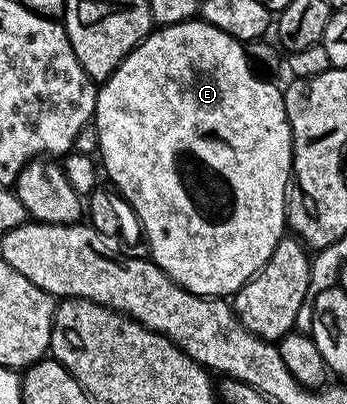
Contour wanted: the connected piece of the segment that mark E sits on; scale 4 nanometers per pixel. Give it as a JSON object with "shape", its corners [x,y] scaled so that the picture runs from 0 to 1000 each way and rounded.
{"shape":[[[556,45],[548,50],[527,50],[519,59],[476,59],[429,79],[421,97],[415,97],[383,129],[369,131],[369,141],[346,156],[340,173],[329,173],[329,183],[317,183],[308,198],[285,210],[277,230],[277,282],[271,304],[282,322],[282,351],[288,354],[282,386],[294,399],[297,423],[305,428],[308,443],[314,436],[314,441],[326,446],[320,453],[329,458],[331,473],[343,475],[346,483],[369,498],[372,510],[389,520],[395,540],[403,542],[409,584],[421,597],[421,614],[427,604],[429,619],[438,621],[429,624],[432,641],[441,644],[441,649],[447,649],[447,653],[458,658],[499,698],[504,698],[504,703],[522,703],[539,723],[556,723],[565,733],[608,733],[614,738],[666,735],[695,713],[695,708],[700,708],[700,703],[726,691],[726,686],[761,661],[761,651],[772,646],[778,629],[790,629],[801,599],[821,592],[824,507],[830,500],[830,468],[836,463],[836,448],[841,446],[841,324],[836,322],[830,285],[824,282],[816,225],[810,225],[804,215],[795,220],[772,198],[781,196],[752,193],[732,176],[729,161],[718,151],[706,111],[695,106],[695,101],[677,99],[671,89],[651,84],[640,74],[628,74],[617,64],[605,64],[582,45]]]}

